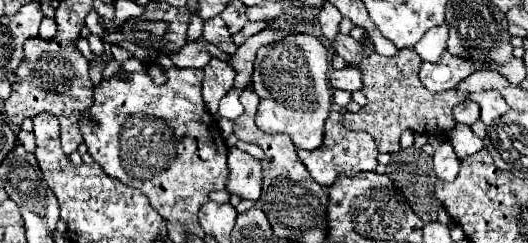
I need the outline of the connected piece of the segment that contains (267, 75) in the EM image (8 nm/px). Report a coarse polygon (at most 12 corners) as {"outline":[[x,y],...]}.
{"outline":[[289,34],[257,50],[257,126],[323,146],[327,50]]}

